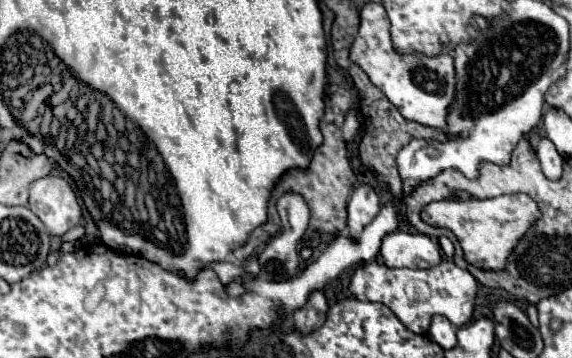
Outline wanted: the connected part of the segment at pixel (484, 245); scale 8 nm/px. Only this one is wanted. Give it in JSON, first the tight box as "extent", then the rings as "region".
{"extent":[421,193,539,269],"region":[[[457,193],[451,201],[437,201],[429,203],[421,211],[421,219],[433,227],[447,227],[455,233],[455,237],[461,243],[463,255],[467,263],[479,267],[479,269],[503,269],[509,253],[519,243],[519,239],[527,233],[531,223],[539,219],[537,203],[519,193],[519,195],[501,195],[495,199],[473,199],[467,193]]]}

